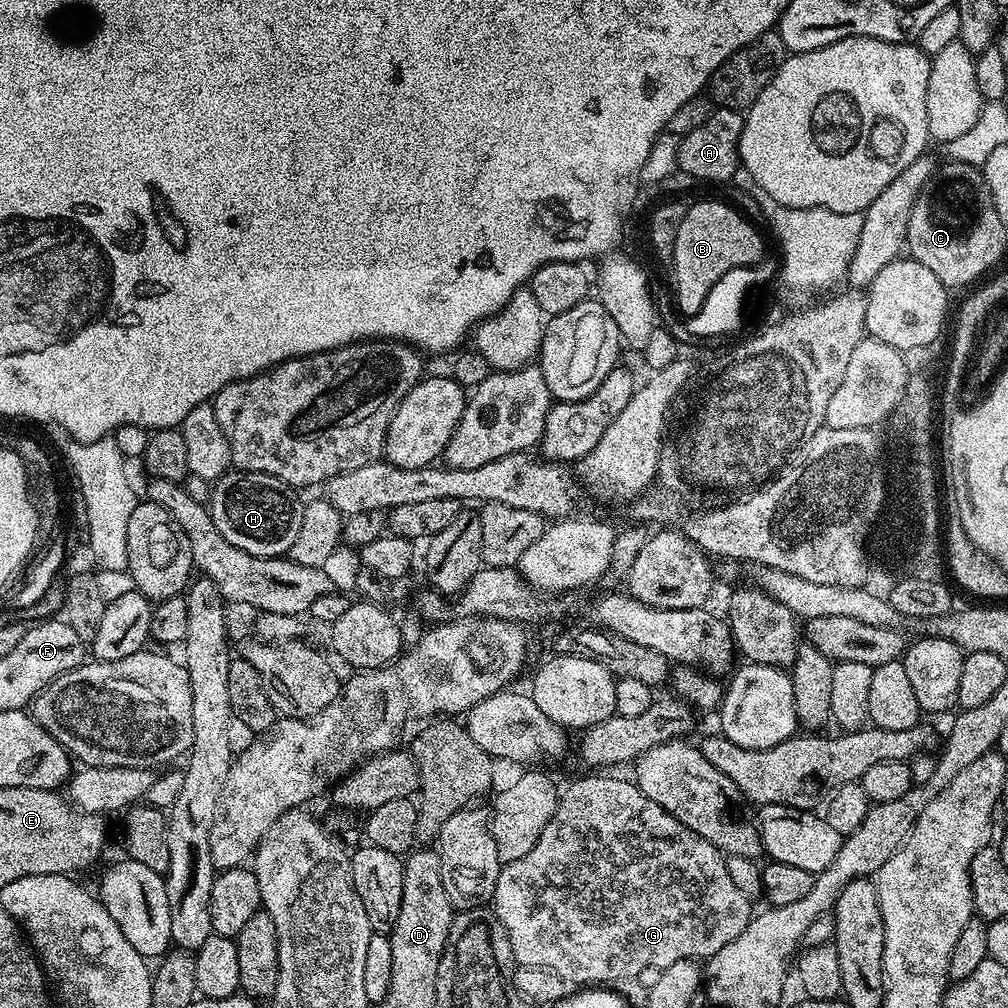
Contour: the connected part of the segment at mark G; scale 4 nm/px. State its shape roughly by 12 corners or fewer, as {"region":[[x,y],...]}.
{"region":[[631,779],[563,789],[490,907],[569,986],[703,961],[754,915]]}

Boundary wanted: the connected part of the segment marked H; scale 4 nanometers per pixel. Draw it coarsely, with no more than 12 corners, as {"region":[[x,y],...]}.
{"region":[[229,471],[210,511],[226,542],[284,556],[302,526],[297,493]]}

